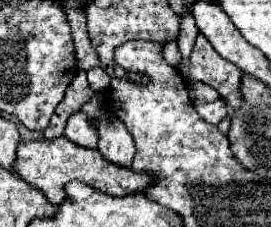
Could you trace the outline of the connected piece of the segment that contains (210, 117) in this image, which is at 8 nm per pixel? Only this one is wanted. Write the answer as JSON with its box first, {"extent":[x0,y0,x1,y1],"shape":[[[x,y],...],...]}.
{"extent":[196,99,228,125],"shape":[[[216,99],[216,101],[206,103],[206,105],[198,105],[196,111],[198,111],[198,115],[200,115],[206,123],[212,123],[212,125],[218,125],[218,123],[228,115],[226,103],[224,103],[222,99]]]}

